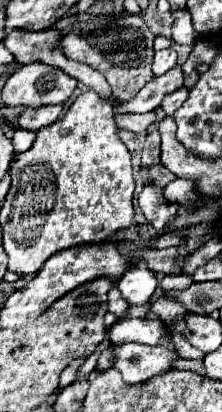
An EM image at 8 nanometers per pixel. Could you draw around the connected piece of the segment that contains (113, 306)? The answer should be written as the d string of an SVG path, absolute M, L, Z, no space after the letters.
M112 286L112 290L108 292L108 310L112 314L116 314L118 318L124 318L126 312L128 312L128 308L130 308L130 304L122 298L120 290L116 286Z

